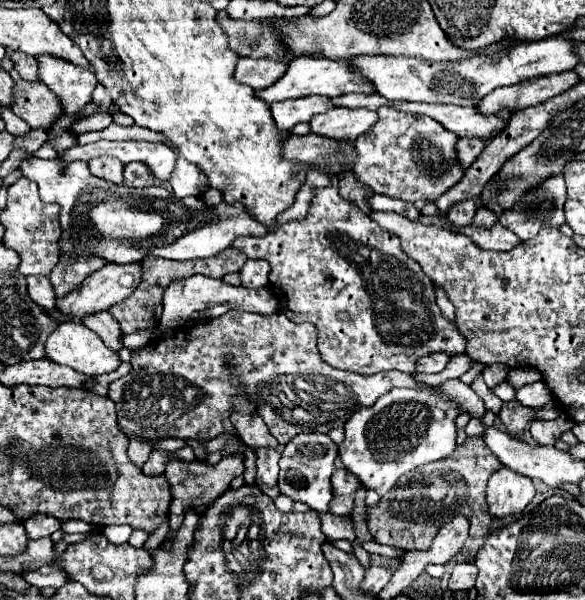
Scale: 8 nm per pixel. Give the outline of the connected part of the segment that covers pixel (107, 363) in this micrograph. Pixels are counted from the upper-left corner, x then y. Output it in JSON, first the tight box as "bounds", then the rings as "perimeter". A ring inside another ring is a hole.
{"bounds":[45,320,121,376],"perimeter":[[[79,320],[61,322],[55,328],[55,332],[49,336],[49,340],[45,344],[45,352],[47,352],[49,360],[53,360],[57,364],[65,364],[65,366],[73,368],[75,372],[81,372],[87,376],[99,376],[99,374],[113,372],[121,364],[119,352],[113,352],[109,346],[105,346],[105,342],[95,332],[85,328]]]}

